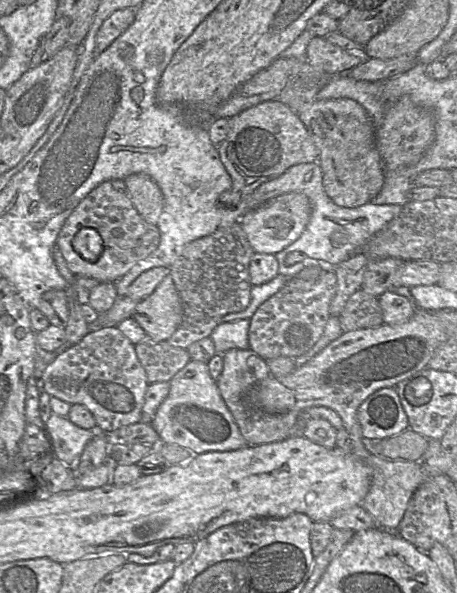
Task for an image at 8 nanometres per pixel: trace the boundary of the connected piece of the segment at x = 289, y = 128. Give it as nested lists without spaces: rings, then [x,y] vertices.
[[[279,100],[262,102],[228,119],[228,135],[216,145],[220,160],[232,179],[230,190],[218,199],[224,207],[236,207],[243,197],[294,165],[318,161],[320,152],[307,128],[297,113]]]

